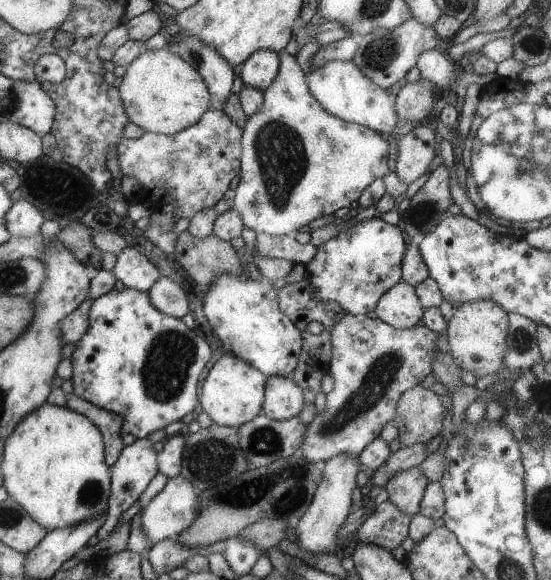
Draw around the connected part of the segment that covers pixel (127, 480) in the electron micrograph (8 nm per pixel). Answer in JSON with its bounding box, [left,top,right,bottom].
[95,437,159,539]

